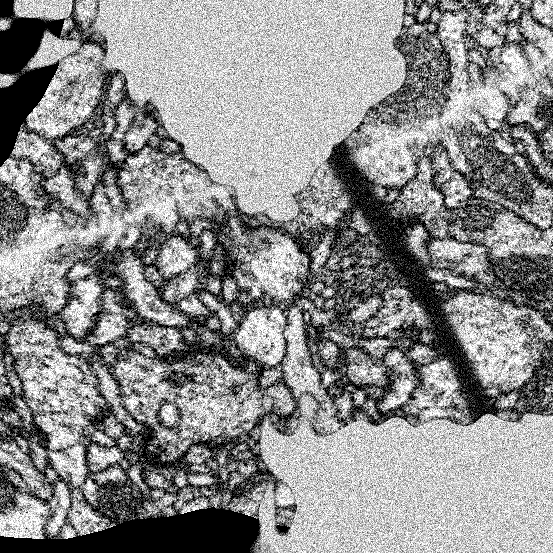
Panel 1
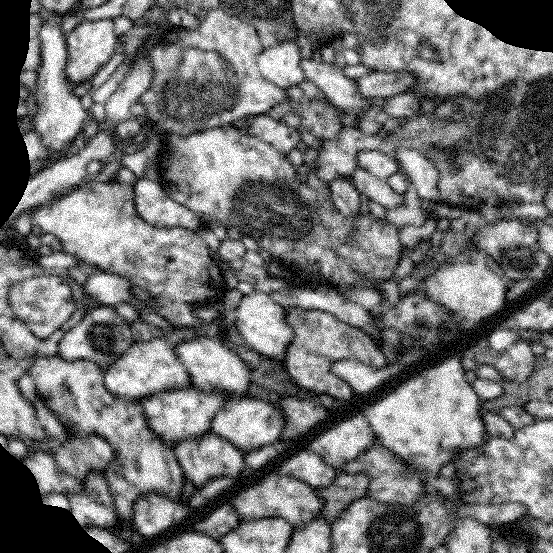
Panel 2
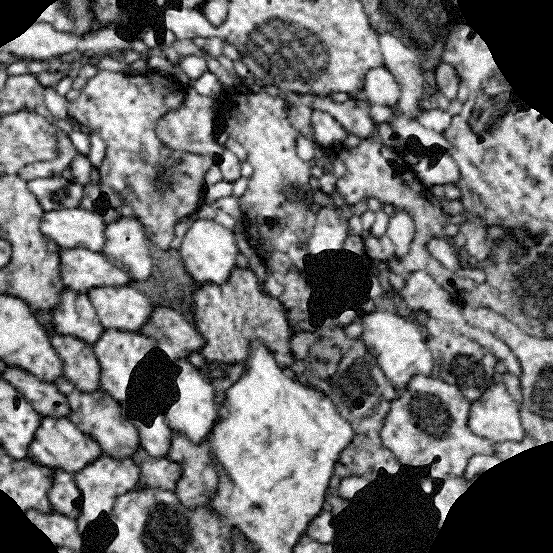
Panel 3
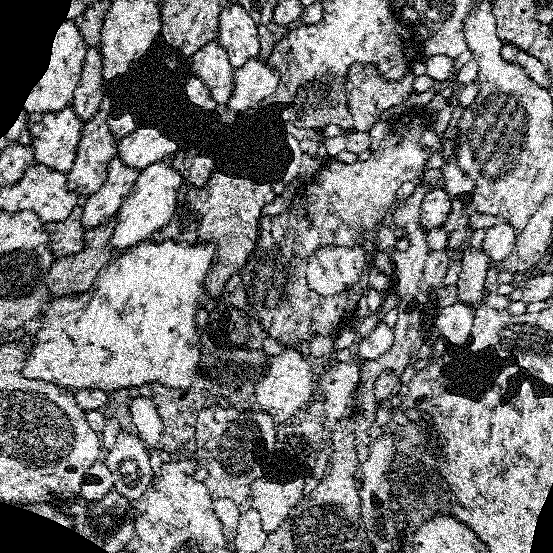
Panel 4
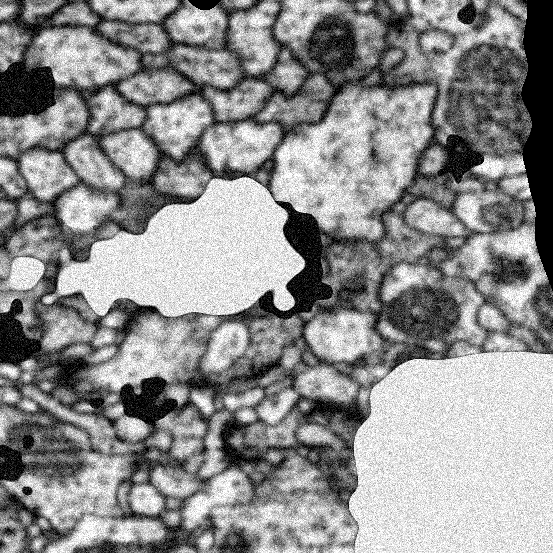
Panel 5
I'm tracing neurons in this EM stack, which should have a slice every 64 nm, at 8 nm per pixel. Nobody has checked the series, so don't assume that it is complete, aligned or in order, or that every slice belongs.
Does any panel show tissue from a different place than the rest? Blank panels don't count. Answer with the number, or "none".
1

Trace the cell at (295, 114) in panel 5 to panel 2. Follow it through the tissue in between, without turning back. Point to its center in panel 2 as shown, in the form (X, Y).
(391, 481)

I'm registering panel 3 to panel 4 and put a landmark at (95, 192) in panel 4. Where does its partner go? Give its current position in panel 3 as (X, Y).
(138, 434)

